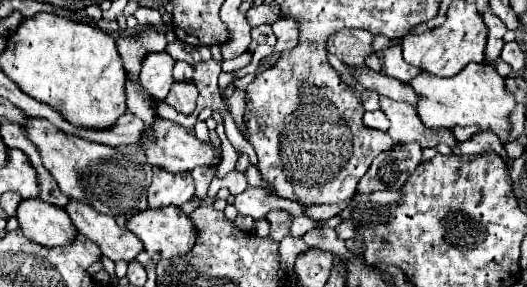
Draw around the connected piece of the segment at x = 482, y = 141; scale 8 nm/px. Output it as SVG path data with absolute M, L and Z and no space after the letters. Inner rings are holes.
M478 132L478 134L474 134L470 140L460 142L460 150L462 150L462 154L482 154L482 152L492 150L492 152L496 152L498 156L502 156L508 162L508 154L504 150L504 144L494 132Z

